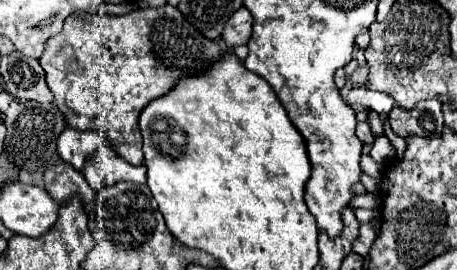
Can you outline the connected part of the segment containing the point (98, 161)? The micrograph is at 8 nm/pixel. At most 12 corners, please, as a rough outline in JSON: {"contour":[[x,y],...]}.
{"contour":[[107,144],[81,172],[95,190],[121,180],[147,182],[147,168],[125,162]]}

